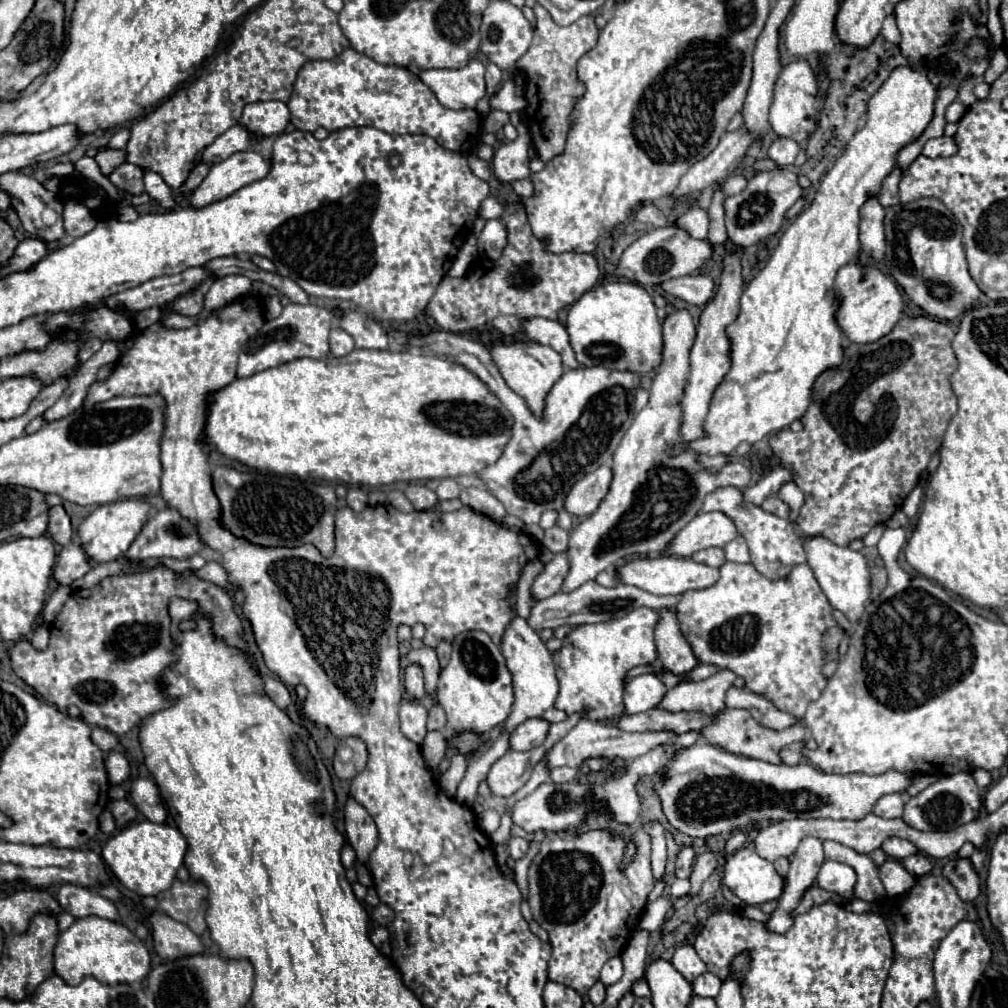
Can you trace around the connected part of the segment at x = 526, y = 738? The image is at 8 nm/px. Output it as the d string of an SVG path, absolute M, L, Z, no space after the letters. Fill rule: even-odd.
M529 718L511 732L509 748L511 750L531 750L535 746L541 746L547 730L549 730L549 722L541 718Z

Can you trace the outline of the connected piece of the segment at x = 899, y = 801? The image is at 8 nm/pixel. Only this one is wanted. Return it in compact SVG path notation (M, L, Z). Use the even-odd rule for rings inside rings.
M887 794L875 804L873 814L881 816L881 818L901 818L903 806L905 806L903 794Z

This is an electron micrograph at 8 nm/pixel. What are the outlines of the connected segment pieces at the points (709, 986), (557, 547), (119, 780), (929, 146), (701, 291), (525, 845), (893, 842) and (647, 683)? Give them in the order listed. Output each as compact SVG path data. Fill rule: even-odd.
M705 972L701 978L697 978L697 982L693 982L693 994L701 996L701 998L717 998L721 990L721 980L709 972Z
M551 526L545 530L545 548L551 550L553 554L559 554L559 552L565 552L567 550L567 538L569 538L569 532L559 528L559 526Z
M109 752L105 758L105 768L111 784L123 784L129 778L129 762L121 752Z
M941 136L941 138L931 138L925 142L921 154L927 158L937 158L937 156L953 156L957 152L957 146L953 138Z
M705 274L671 278L671 280L661 282L659 286L667 294L673 294L673 296L685 300L687 304L697 304L697 306L703 306L705 302L709 302L709 298L713 296L713 290L715 290L713 280Z
M513 838L513 840L509 840L509 856L513 860L523 858L527 854L527 850L529 850L529 842L525 838Z
M887 838L883 844L881 844L881 850L889 856L889 858L907 858L907 856L913 856L917 854L919 850L909 842L909 840L903 840L903 838Z
M643 674L625 684L625 712L639 714L651 708L657 708L663 696L667 694L667 686L655 674Z

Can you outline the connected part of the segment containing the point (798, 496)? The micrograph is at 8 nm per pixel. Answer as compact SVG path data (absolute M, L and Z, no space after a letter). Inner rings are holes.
M787 482L787 484L779 490L779 498L791 508L791 520L797 520L799 508L803 506L803 492L795 486L795 482Z

